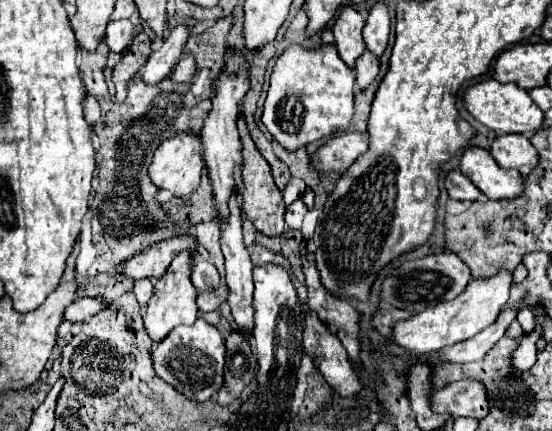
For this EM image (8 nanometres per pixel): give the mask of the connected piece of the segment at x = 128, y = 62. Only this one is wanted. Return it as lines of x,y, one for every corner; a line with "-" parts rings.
139,32
135,36
135,42
131,44
131,50
127,54
123,54
123,60
113,68
113,84
115,84
115,98
119,102
125,100
125,82
129,82
149,60
151,54
151,38
143,32

